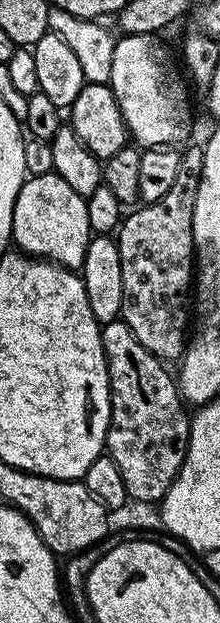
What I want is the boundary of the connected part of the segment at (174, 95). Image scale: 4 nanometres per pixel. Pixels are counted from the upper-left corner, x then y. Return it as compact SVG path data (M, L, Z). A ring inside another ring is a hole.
M157 33L122 34L116 41L112 55L108 85L120 104L129 137L142 148L173 147L178 144L174 142L182 142L189 136L190 125L194 122L194 114L190 111L191 87L176 58L174 63L169 48L160 38Z

